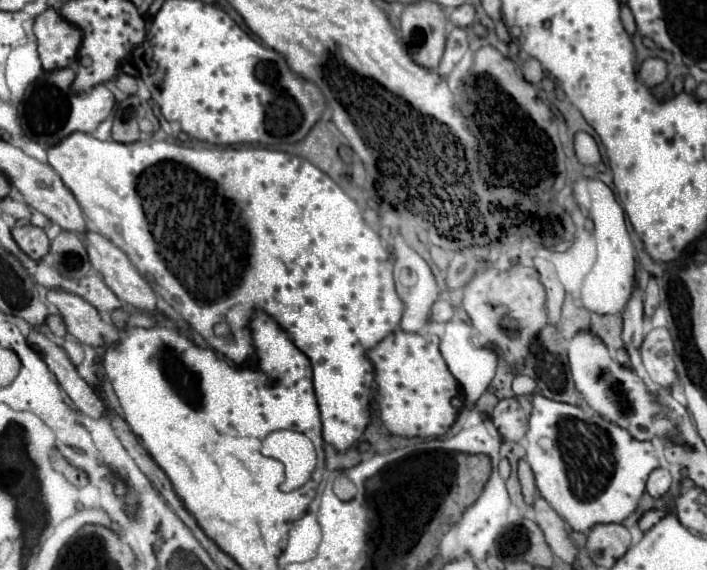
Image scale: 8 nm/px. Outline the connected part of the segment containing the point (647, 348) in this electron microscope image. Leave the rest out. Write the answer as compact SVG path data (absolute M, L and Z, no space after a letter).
M668 329L650 331L640 347L640 353L644 369L654 383L666 389L678 383L676 365L674 365L674 345Z

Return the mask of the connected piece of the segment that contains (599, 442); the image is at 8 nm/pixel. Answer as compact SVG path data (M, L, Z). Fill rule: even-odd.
M540 393L532 395L526 461L534 471L540 497L574 531L588 531L602 523L622 523L636 511L648 475L658 467L652 441L636 441L606 417L588 413L578 405L552 401Z

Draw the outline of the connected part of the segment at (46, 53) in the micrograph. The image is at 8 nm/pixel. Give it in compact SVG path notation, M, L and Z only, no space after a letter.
M46 9L36 17L34 35L38 39L42 67L48 71L70 65L82 43L82 31L60 17L56 9Z

